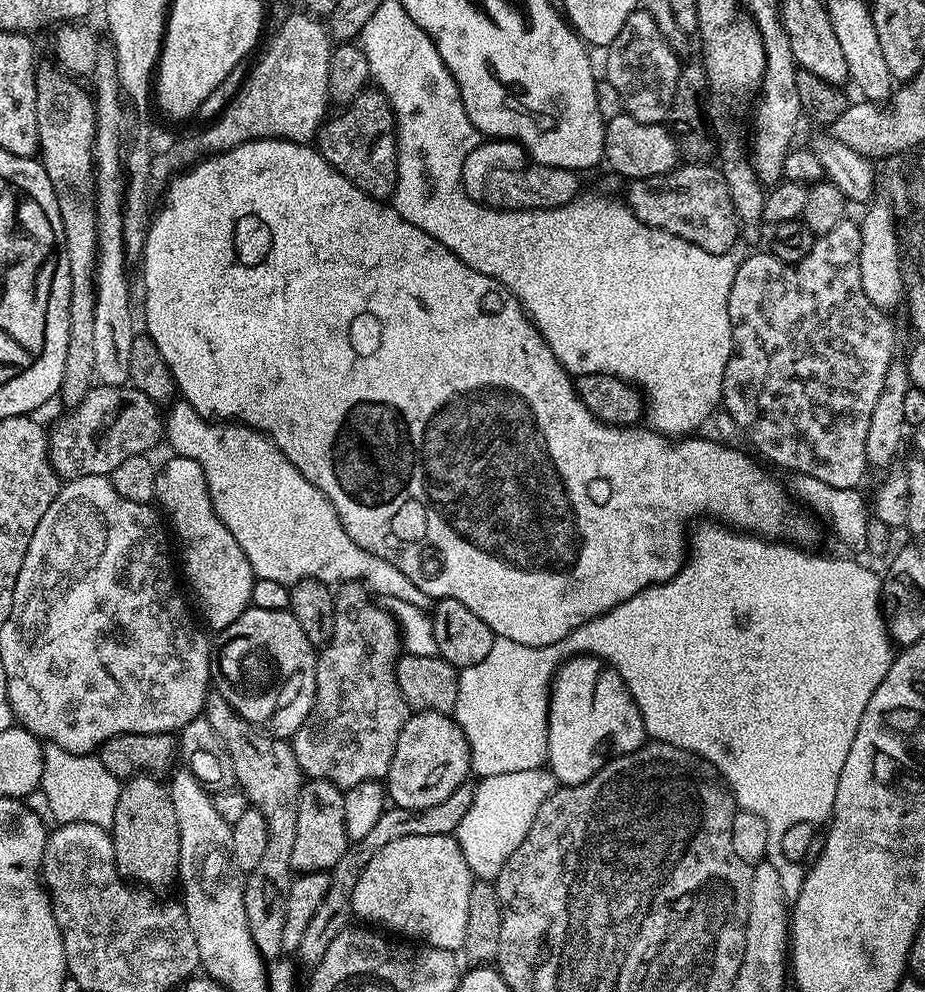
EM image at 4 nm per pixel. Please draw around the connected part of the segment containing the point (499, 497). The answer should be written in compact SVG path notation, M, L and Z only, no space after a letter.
M251 140L245 144L234 146L225 152L209 154L197 160L191 168L185 168L183 172L171 177L167 181L166 187L168 187L168 193L164 196L164 205L157 212L155 209L148 225L148 233L145 236L145 248L142 257L142 265L144 264L143 331L154 342L154 346L158 346L158 354L162 354L162 358L174 378L177 393L186 402L190 402L190 406L194 406L194 410L198 414L202 414L202 418L213 422L239 422L247 424L248 427L254 428L258 432L263 432L265 436L280 447L282 454L286 454L288 461L314 487L322 490L322 494L326 494L326 498L334 506L346 534L350 534L350 538L354 538L354 542L358 542L358 546L362 546L362 550L373 552L378 558L398 566L398 570L402 570L402 574L406 574L406 578L410 578L410 582L414 582L414 586L418 586L418 590L425 592L428 597L436 600L454 598L458 602L462 602L462 606L466 606L466 610L478 614L478 618L482 618L482 622L486 622L486 626L490 626L493 637L518 642L522 646L534 646L535 648L557 644L559 640L566 638L566 634L578 630L578 626L582 626L594 617L608 612L614 606L634 598L642 590L649 588L651 584L661 584L670 578L674 578L684 569L690 551L688 520L711 518L721 525L733 524L734 527L741 528L744 532L757 532L760 536L785 536L786 539L793 540L796 544L808 544L815 538L815 522L807 516L807 514L809 515L807 511L801 510L799 507L796 507L797 509L792 508L794 500L789 489L785 485L783 488L767 472L769 469L759 459L756 459L757 461L751 460L746 453L739 452L741 450L739 447L721 444L715 438L709 438L709 440L676 438L671 440L658 432L653 432L647 426L621 426L619 424L605 424L604 421L599 420L584 405L584 401L576 392L573 377L560 365L558 358L554 356L550 346L544 341L542 334L518 302L516 295L505 284L499 284L492 276L475 272L473 268L466 266L466 262L459 260L453 252L446 250L446 246L442 246L434 238L430 238L430 234L426 234L422 230L418 230L418 226L406 222L402 218L402 214L398 214L391 203L378 200L375 196L368 196L361 188L354 186L354 182L350 182L338 170L334 170L334 166L330 166L330 162L326 162L324 155L311 143L299 144L293 140Z

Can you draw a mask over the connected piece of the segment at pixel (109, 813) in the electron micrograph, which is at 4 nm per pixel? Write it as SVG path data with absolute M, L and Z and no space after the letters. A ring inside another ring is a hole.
M45 743L45 766L39 791L46 794L46 802L50 802L52 816L60 824L74 822L90 822L94 826L111 829L114 822L114 806L120 801L121 781L116 779L106 766L102 766L99 755L70 754L70 750L62 750L62 746Z

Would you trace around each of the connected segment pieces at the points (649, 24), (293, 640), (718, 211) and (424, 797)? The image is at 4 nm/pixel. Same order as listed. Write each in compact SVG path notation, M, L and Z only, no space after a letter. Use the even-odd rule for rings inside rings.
M637 7L630 18L626 18L622 30L618 30L618 38L608 44L603 56L603 79L609 80L618 90L625 113L638 118L638 122L664 124L672 115L674 90L678 90L682 60L668 45L662 30L658 30L654 18L650 18L645 8Z
M249 607L237 620L230 622L230 626L226 626L219 633L220 636L214 640L214 651L212 654L212 678L211 683L214 685L215 691L222 694L222 698L226 698L226 702L230 702L230 706L234 706L234 710L242 718L246 718L246 722L255 724L261 729L267 730L271 735L277 738L290 738L299 728L306 722L306 718L310 714L310 710L314 706L314 698L316 697L316 658L317 649L308 641L306 634L302 634L302 626L298 626L298 622L293 618L291 611L285 610L262 610L261 608Z
M681 163L666 174L640 180L640 214L638 219L651 228L666 230L710 254L728 254L738 244L740 219L732 205L724 173L707 164Z
M416 712L409 715L402 734L398 734L398 746L394 746L394 758L386 777L386 796L395 807L422 810L449 798L461 783L469 779L471 772L472 751L466 742L466 734L462 734L455 719L443 712Z

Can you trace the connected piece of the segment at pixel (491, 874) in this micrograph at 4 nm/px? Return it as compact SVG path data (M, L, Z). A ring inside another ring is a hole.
M547 767L486 776L475 785L473 804L466 810L454 835L477 881L495 881L502 866L506 866L510 854L514 854L514 850L522 846L522 838L530 834L530 826L534 826L534 814L538 814L538 806L542 806L542 802L557 787L556 775Z

